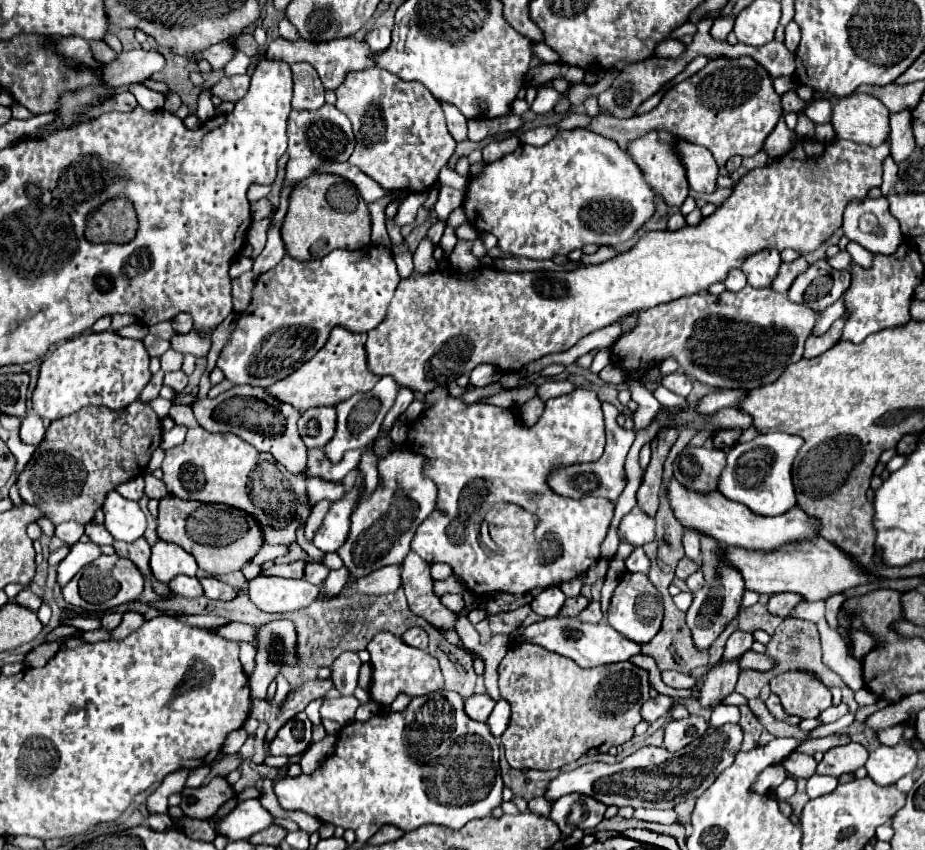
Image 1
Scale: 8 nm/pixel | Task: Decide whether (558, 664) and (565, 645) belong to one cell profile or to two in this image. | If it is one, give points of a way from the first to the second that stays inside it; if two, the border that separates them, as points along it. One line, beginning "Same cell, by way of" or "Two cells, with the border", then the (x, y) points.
Two cells, with the border (510, 643), (528, 642), (541, 645), (548, 649), (548, 651), (570, 657), (570, 659), (573, 659), (573, 662), (585, 668), (630, 660)

